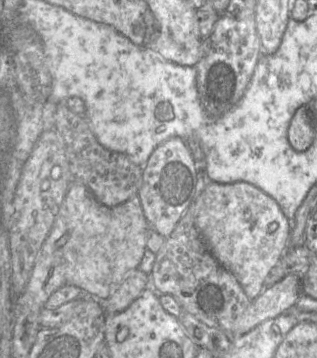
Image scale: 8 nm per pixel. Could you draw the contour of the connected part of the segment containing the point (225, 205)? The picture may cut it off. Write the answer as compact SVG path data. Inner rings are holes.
M207 181L201 192L195 196L195 225L205 247L226 270L235 276L251 301L261 294L270 271L290 247L292 221L287 219L273 198L247 182L220 184Z

